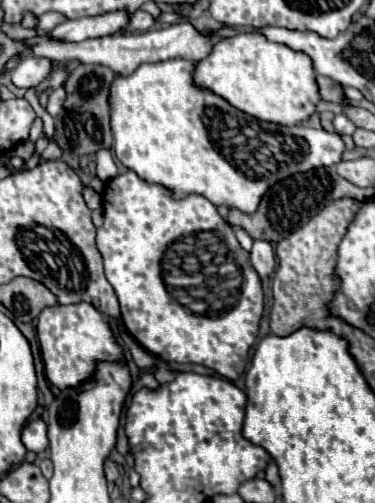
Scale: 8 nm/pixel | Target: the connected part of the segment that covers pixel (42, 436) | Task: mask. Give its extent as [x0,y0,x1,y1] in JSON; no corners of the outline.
[21,419,49,453]

